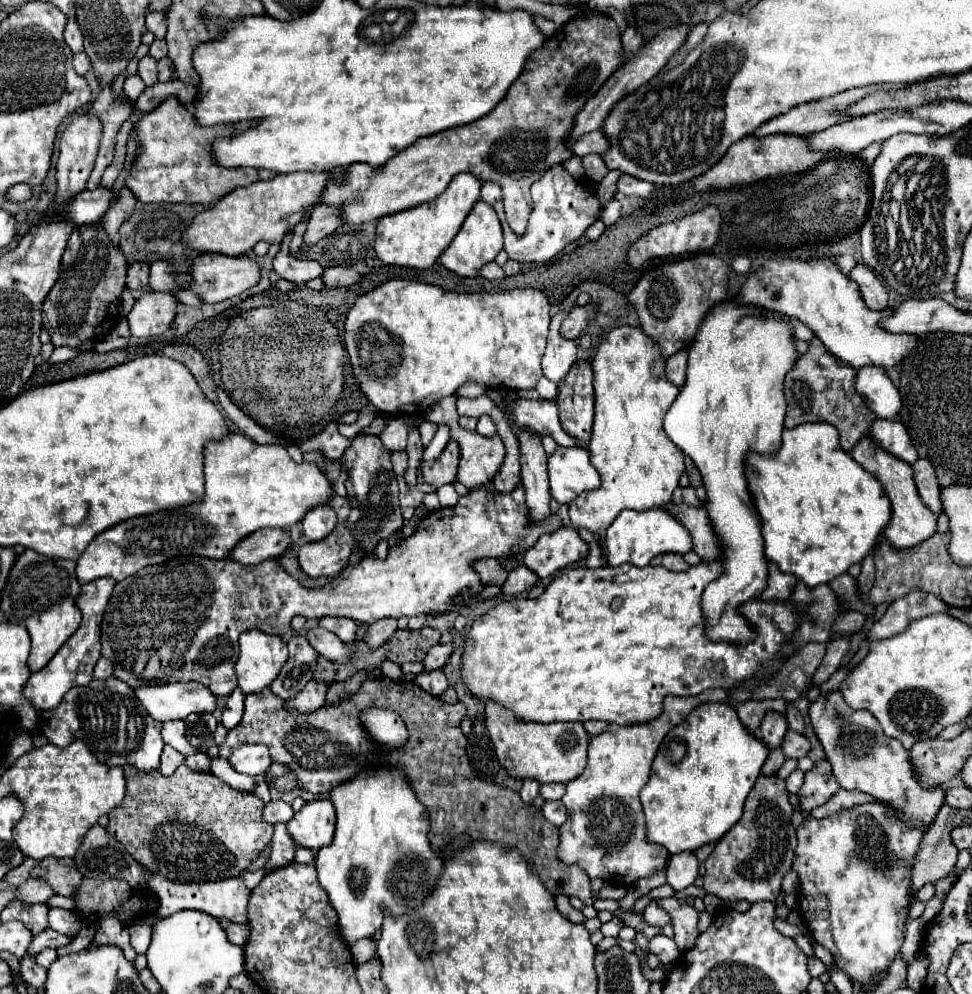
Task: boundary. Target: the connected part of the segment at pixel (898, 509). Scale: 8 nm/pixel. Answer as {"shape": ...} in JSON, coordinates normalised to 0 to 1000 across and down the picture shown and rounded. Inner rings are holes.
{"shape":[[[889,438],[889,442],[885,442],[885,446],[881,446],[881,450],[877,450],[874,458],[891,474],[895,474],[897,478],[901,478],[905,482],[905,486],[912,492],[912,498],[916,500],[918,522],[916,522],[914,530],[909,532],[909,540],[924,552],[936,552],[936,550],[953,544],[955,540],[959,540],[959,536],[963,534],[965,520],[963,520],[963,516],[955,514],[955,510],[951,510],[951,506],[947,506],[947,498],[942,494],[940,480],[938,480],[938,468],[930,466],[924,460],[909,454],[903,446],[899,446],[899,442],[895,438]]]}

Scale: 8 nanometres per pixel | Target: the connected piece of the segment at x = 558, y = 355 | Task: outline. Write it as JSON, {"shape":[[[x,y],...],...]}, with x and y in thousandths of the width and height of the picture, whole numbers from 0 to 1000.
{"shape":[[[588,309],[580,311],[578,315],[574,315],[568,321],[568,325],[566,325],[566,339],[564,339],[564,351],[562,351],[560,359],[558,359],[558,375],[560,375],[560,379],[564,379],[570,385],[576,385],[582,379],[582,375],[586,373],[588,365],[593,363],[593,355],[595,355],[593,343],[580,341],[574,335],[576,325],[584,317],[586,311]]]}

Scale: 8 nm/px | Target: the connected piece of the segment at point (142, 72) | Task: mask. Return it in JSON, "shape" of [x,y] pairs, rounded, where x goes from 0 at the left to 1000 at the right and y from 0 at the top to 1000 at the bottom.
{"shape":[[[150,55],[142,61],[142,75],[148,79],[150,86],[158,86],[163,79],[160,79],[160,61]]]}

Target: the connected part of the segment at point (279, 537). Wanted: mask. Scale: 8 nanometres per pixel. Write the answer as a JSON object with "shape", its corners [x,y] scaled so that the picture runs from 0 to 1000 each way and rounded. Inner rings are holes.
{"shape":[[[265,532],[245,546],[239,554],[239,562],[251,568],[265,568],[274,562],[288,560],[298,550],[298,534],[294,532]]]}

